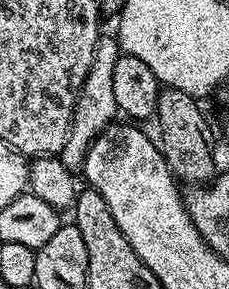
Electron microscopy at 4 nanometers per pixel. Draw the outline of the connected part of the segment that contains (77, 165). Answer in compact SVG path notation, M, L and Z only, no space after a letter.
M102 33L97 42L93 54L93 63L86 75L85 82L79 91L78 102L74 106L73 122L70 126L70 138L66 140L66 145L60 152L60 160L69 171L78 173L82 171L85 154L88 153L89 146L95 141L118 115L116 99L113 89L113 71L117 58L123 54L119 47L116 35Z

